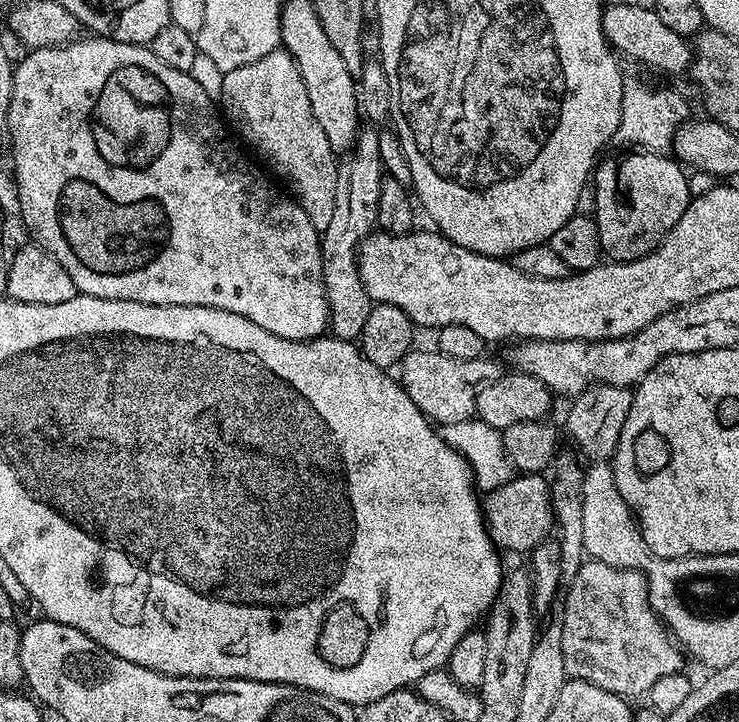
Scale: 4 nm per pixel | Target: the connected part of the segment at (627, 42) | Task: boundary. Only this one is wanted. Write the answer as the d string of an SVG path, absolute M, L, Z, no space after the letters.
M623 2L607 5L602 14L602 30L609 45L621 57L629 56L648 68L657 68L668 76L680 76L690 68L690 44L685 37L674 34L658 18L655 7L626 6Z

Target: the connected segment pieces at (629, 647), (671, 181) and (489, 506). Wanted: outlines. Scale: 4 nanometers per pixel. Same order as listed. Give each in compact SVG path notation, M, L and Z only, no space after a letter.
M588 558L567 588L568 597L564 600L562 613L562 654L571 679L585 680L625 698L643 697L652 689L654 682L658 682L658 678L666 678L666 674L674 674L685 667L685 653L652 609L648 580L643 572L634 568L615 568L606 562Z
M628 150L623 154L625 156L612 156L609 160L601 159L595 165L594 175L590 180L597 199L594 227L598 230L603 255L612 262L637 260L654 251L666 238L666 234L674 230L678 218L686 214L686 206L690 199L689 173L671 155L645 150Z
M540 474L513 475L512 479L483 497L482 511L488 536L493 545L505 553L531 553L533 548L549 539L554 532L552 489L549 481Z

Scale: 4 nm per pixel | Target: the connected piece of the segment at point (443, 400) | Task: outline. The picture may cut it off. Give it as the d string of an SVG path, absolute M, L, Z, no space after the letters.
M414 348L403 357L398 368L398 379L414 402L417 411L437 425L452 425L471 419L476 411L479 388L502 374L499 364L483 356L478 359L453 358L434 348Z

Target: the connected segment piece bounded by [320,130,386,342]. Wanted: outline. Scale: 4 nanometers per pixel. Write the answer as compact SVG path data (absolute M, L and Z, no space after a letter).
M361 131L357 135L354 147L338 164L338 199L330 226L320 233L322 250L322 278L328 303L328 327L337 340L359 341L362 326L366 326L366 317L374 301L366 294L362 286L356 257L360 242L372 235L377 227L378 190L386 178L384 163L378 154L378 135L375 131Z

